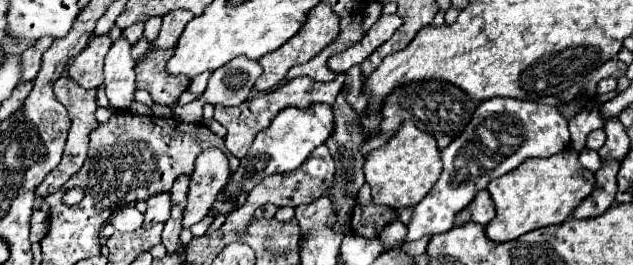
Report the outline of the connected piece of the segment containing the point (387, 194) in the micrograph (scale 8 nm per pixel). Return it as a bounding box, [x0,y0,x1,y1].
[365,121,441,209]

